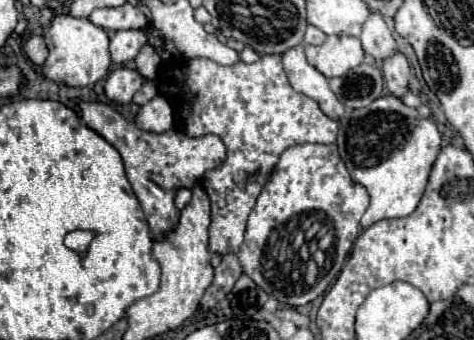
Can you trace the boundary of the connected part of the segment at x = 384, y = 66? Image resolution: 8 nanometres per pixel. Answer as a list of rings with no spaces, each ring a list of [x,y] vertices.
[[[401,51],[393,53],[391,57],[381,61],[381,71],[383,71],[383,77],[385,77],[387,89],[395,97],[403,97],[403,93],[407,91],[409,75],[411,75],[411,67],[409,67],[407,57]]]

